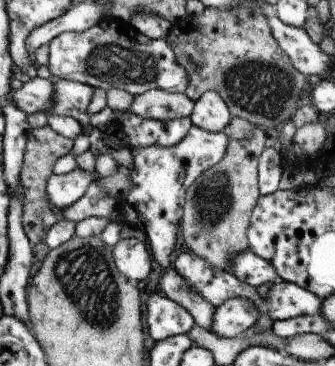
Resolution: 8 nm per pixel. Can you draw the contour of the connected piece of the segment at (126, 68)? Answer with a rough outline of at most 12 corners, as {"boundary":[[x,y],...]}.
{"boundary":[[104,17],[51,39],[56,78],[185,93],[169,39]]}

